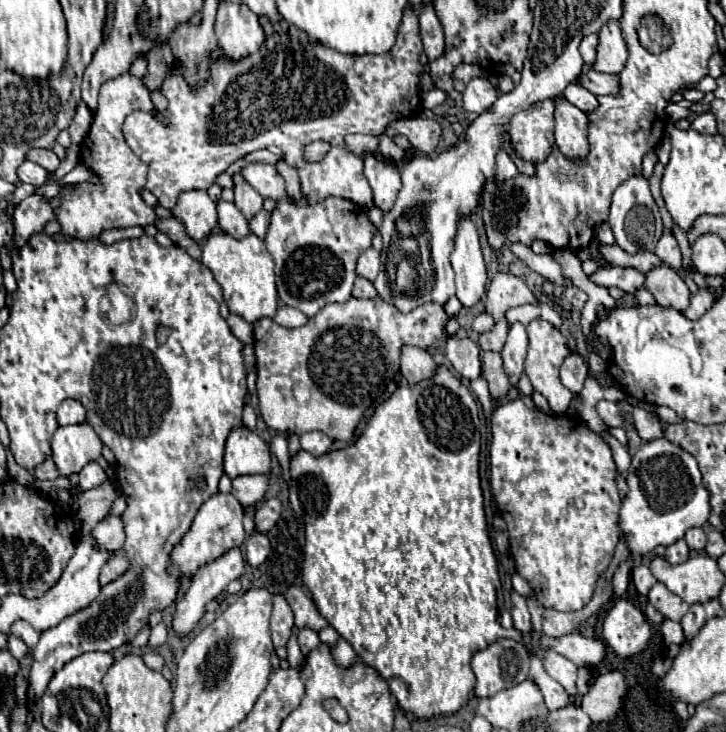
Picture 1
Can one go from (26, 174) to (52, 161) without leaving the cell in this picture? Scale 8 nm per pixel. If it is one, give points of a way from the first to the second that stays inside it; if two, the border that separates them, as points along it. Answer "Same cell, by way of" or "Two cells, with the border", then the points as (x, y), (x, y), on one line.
Two cells, with the border (27, 159), (29, 161), (35, 162), (36, 164), (39, 164), (40, 166), (43, 166), (46, 170), (49, 171)

